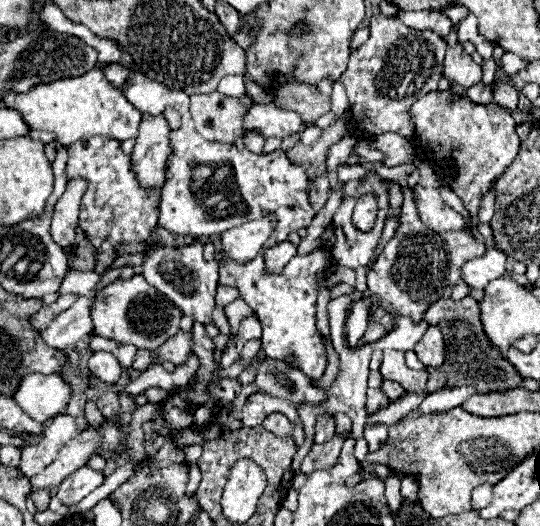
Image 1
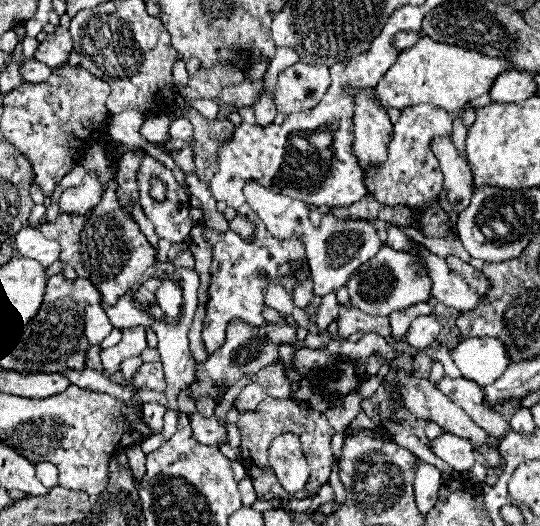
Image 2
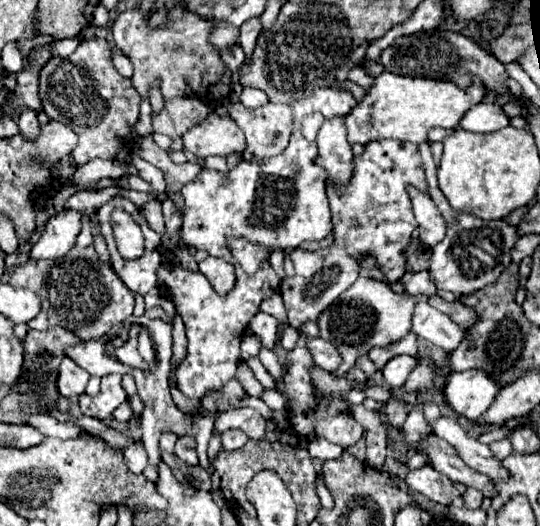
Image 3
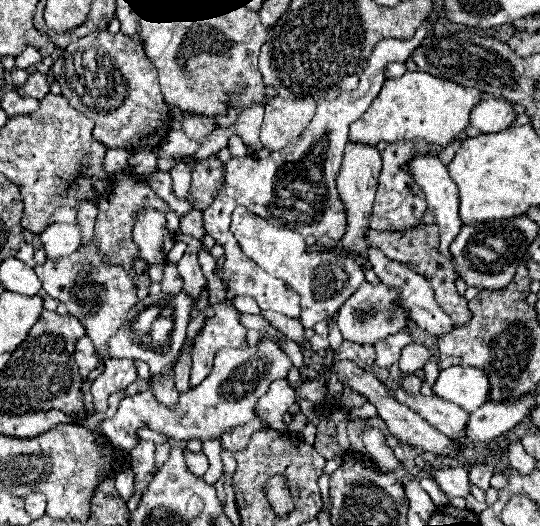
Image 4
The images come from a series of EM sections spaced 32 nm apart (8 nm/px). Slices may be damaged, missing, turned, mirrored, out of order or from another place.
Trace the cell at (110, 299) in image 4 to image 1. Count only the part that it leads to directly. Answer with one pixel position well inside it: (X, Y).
(415, 269)

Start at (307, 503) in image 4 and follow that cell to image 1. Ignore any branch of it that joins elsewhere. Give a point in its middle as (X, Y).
(274, 453)

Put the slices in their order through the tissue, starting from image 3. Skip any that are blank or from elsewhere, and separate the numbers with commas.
3, 1, 2, 4

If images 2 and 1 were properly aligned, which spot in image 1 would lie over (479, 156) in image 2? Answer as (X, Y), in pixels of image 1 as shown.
(42, 192)

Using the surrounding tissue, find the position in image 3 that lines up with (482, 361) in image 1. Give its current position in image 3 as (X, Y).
(24, 394)

